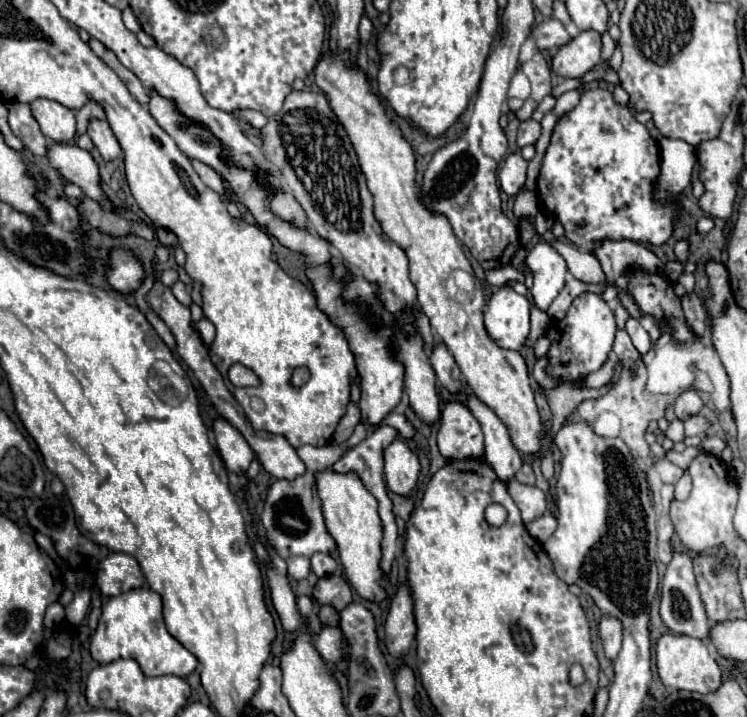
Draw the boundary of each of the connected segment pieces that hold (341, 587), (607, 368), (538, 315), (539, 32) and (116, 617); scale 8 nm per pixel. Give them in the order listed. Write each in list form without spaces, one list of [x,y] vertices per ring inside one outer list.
[[[324,576],[314,586],[314,600],[320,606],[332,606],[338,612],[352,602],[352,590],[340,576]]]
[[[608,360],[598,372],[592,372],[584,378],[582,382],[582,388],[600,388],[600,386],[606,386],[614,374],[614,368],[616,368],[618,360]]]
[[[536,306],[530,308],[530,314],[532,314],[532,330],[530,330],[530,338],[528,338],[528,342],[526,342],[528,348],[532,348],[534,342],[536,342],[540,336],[544,336],[546,326],[548,326],[548,320],[550,320],[548,314],[542,312],[542,310],[536,308]]]
[[[548,18],[542,24],[538,24],[532,34],[536,36],[536,46],[540,50],[552,50],[552,48],[560,48],[564,44],[568,44],[568,40],[572,40],[572,36],[566,32],[566,28],[562,26],[560,20],[556,18]]]
[[[148,586],[122,592],[120,596],[108,600],[90,640],[90,654],[100,664],[108,664],[118,658],[134,658],[146,676],[174,674],[184,678],[198,666],[196,656],[166,630],[162,620],[162,598]]]

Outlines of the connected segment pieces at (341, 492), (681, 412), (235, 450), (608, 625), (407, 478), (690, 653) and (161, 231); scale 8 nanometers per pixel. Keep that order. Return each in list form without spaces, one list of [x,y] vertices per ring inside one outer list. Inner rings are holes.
[[[330,468],[314,476],[316,492],[322,500],[322,512],[326,528],[336,540],[344,575],[351,586],[362,598],[370,602],[384,600],[382,588],[382,570],[380,570],[380,540],[382,540],[382,522],[378,516],[378,502],[368,492],[364,482],[356,472],[338,474]],[[364,564],[364,566],[362,566]],[[370,564],[370,566],[368,566]]]
[[[688,390],[688,392],[680,394],[678,400],[674,402],[674,412],[676,412],[676,418],[684,422],[690,416],[696,416],[702,410],[702,406],[704,406],[704,402],[696,394],[696,390]]]
[[[216,418],[214,420],[214,436],[216,436],[216,446],[222,454],[228,470],[238,476],[246,474],[250,462],[254,460],[254,452],[248,446],[248,442],[242,438],[242,434],[230,422]]]
[[[602,616],[600,622],[600,638],[604,646],[604,654],[608,660],[616,660],[620,646],[622,646],[622,624],[616,618]]]
[[[396,438],[388,448],[384,448],[384,476],[388,490],[396,494],[410,494],[416,486],[420,472],[420,462],[414,450],[406,446],[402,438]]]
[[[664,634],[656,644],[656,664],[664,686],[674,690],[710,694],[710,692],[716,692],[722,684],[718,662],[712,658],[708,644],[700,638],[682,636],[682,634]]]
[[[156,228],[156,238],[158,238],[158,242],[160,242],[162,246],[176,246],[176,244],[178,244],[176,234],[172,234],[172,232],[166,230],[166,228]]]

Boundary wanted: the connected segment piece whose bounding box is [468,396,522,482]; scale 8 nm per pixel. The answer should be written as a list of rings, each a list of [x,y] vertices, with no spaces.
[[[476,396],[468,398],[468,408],[476,416],[476,420],[480,422],[484,438],[486,438],[486,442],[484,442],[486,444],[484,458],[492,464],[492,468],[496,470],[500,480],[504,480],[504,482],[512,480],[516,476],[516,472],[522,468],[522,456],[512,446],[506,426]]]

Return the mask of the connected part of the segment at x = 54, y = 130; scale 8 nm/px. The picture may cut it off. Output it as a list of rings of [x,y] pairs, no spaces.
[[[38,98],[30,104],[32,116],[36,118],[42,134],[54,142],[72,142],[76,138],[74,110],[54,100]]]

